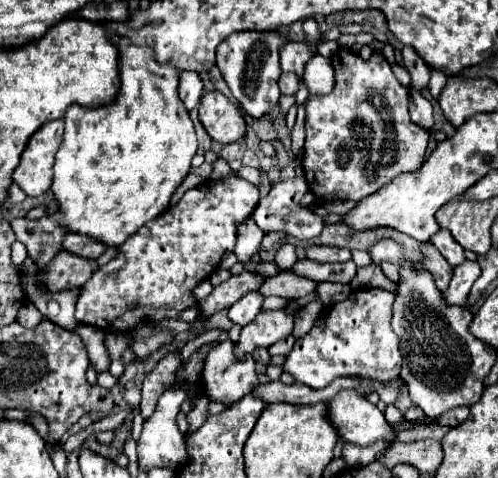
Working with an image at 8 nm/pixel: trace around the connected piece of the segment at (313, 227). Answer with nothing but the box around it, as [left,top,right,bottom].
[252,176,326,239]

